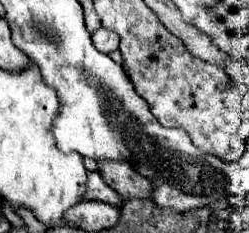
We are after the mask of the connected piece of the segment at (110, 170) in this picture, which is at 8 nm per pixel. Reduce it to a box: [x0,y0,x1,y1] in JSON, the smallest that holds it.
[97,161,151,197]

